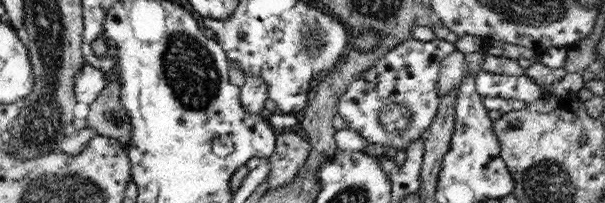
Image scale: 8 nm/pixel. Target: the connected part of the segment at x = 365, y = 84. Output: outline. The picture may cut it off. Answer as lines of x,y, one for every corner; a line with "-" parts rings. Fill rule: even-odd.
415,38
401,42
390,54
378,60
345,89
345,93
337,101
339,116
345,118
345,122
349,122
348,129
358,133
368,144
379,144
383,148
397,148
403,151
409,142
425,137
431,126
440,102
437,78
441,70
441,60
455,49
453,43
439,38
429,42
-
391,103
405,105
411,112
411,124
403,133
397,135
387,135
383,126
379,124
381,109

